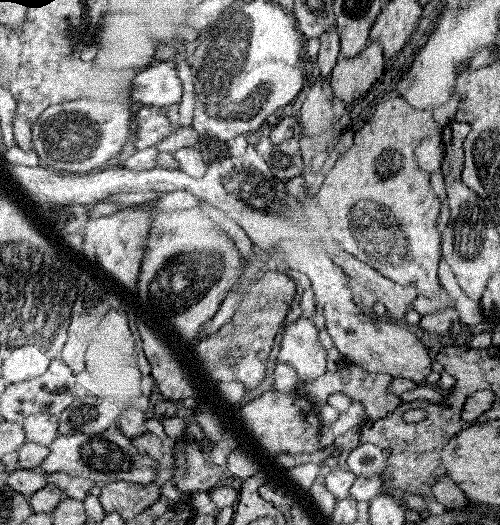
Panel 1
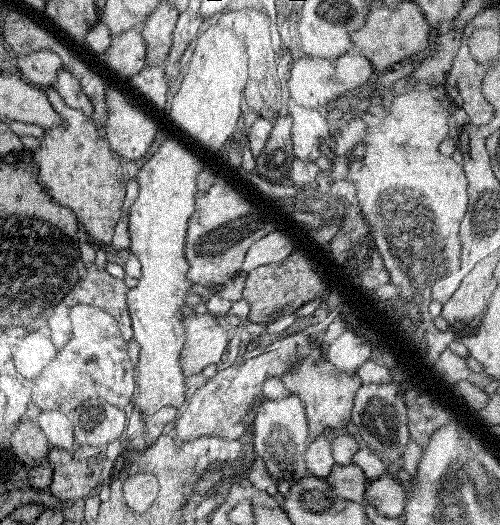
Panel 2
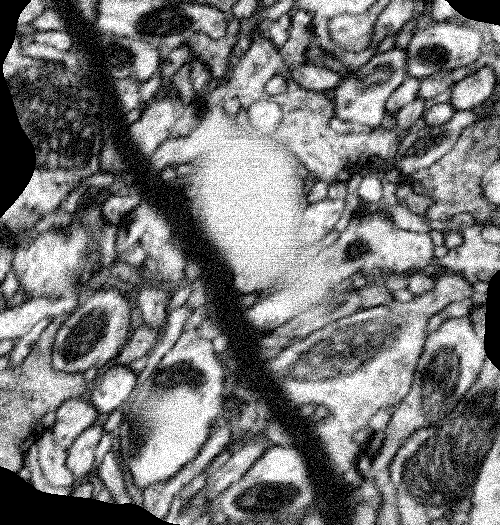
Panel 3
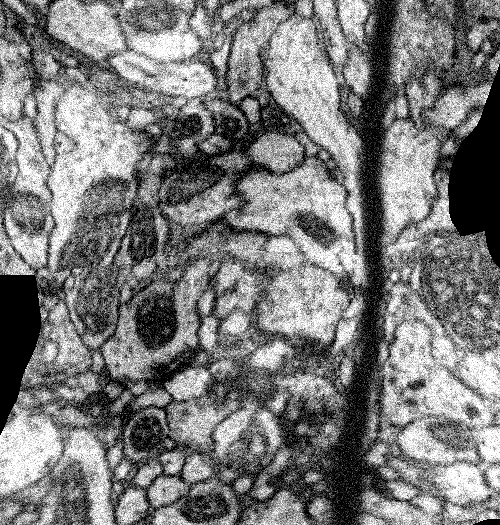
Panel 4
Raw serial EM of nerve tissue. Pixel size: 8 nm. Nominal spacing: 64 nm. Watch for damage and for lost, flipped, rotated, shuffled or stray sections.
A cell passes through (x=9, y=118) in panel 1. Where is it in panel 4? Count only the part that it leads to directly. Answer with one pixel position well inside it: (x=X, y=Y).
(x=399, y=109)

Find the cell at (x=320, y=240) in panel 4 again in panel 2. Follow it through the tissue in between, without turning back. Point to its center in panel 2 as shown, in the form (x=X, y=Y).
(x=233, y=218)

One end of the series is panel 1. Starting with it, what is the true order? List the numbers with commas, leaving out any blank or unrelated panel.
1, 3, 2, 4

